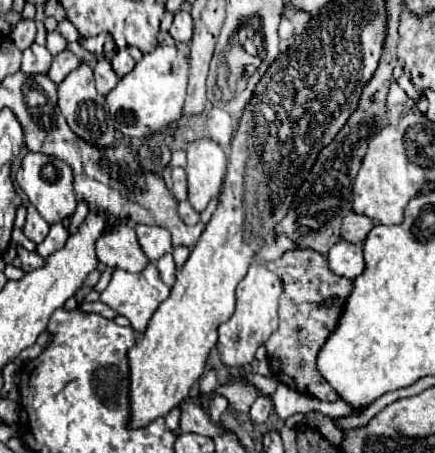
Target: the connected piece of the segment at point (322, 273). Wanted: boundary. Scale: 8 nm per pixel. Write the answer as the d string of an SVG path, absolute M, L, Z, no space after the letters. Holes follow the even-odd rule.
M288 250L284 252L284 256L280 256L274 262L268 262L266 266L272 272L276 272L276 276L284 284L284 292L280 296L280 312L278 312L280 326L276 334L272 334L270 340L266 342L270 368L274 376L278 378L280 372L284 378L294 382L298 392L310 394L318 400L328 400L328 402L338 400L338 394L332 388L328 388L328 382L316 370L316 356L318 350L324 346L328 334L338 324L338 318L344 310L344 302L352 292L352 280L332 274L326 258L312 250ZM276 358L278 358L278 366L276 366Z

